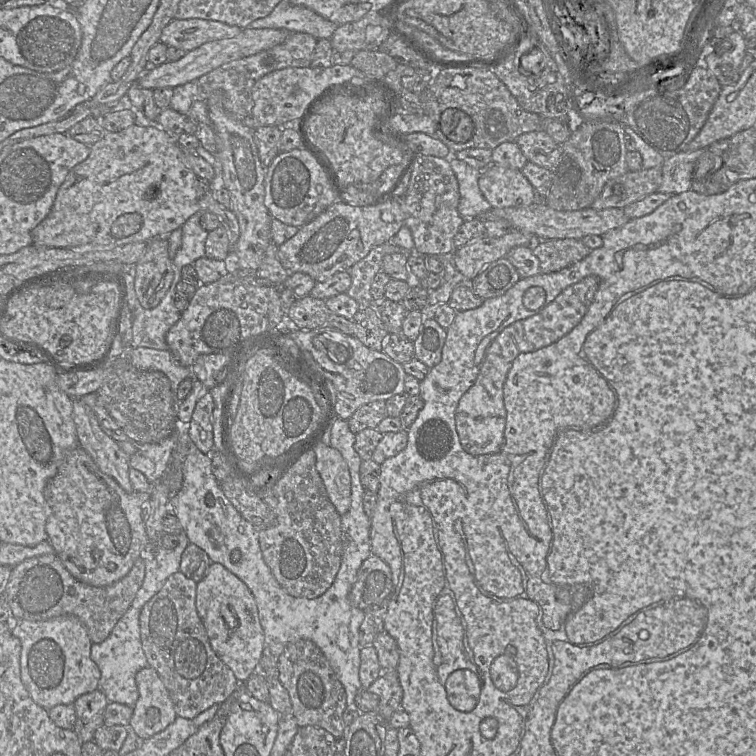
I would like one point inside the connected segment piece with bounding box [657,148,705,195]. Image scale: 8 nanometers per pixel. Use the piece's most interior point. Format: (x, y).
(677, 170)

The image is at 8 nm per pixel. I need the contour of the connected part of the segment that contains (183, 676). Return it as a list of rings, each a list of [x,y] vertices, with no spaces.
[[[178,571],[166,580],[140,613],[141,643],[147,661],[168,690],[176,714],[190,720],[214,704],[225,702],[241,686],[209,643],[196,608],[196,589],[197,583]]]

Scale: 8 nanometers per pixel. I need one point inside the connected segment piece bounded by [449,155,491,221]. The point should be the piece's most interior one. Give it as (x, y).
(472, 203)

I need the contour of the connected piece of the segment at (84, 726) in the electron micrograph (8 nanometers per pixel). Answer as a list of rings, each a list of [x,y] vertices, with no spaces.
[[[99,688],[74,701],[76,722],[73,730],[82,743],[93,741],[95,731],[104,723],[104,712],[108,703]]]

